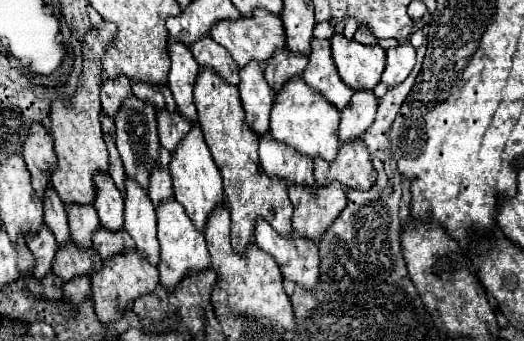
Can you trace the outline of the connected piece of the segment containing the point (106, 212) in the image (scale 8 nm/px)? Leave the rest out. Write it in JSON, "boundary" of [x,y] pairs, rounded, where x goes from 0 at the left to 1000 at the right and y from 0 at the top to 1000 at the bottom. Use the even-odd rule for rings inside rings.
{"boundary":[[[187,501],[179,513],[179,548],[183,548],[179,607],[191,630],[191,660],[210,677],[233,672],[233,584],[237,578],[221,554],[210,513]]]}

